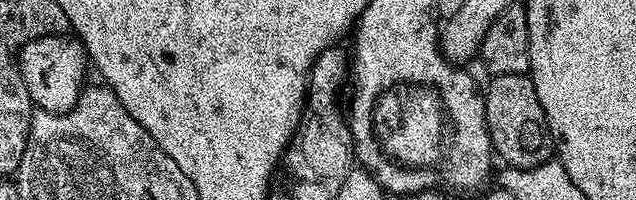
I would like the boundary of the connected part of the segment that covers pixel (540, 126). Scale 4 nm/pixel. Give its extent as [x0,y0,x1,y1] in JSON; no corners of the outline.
[484,74,555,170]

